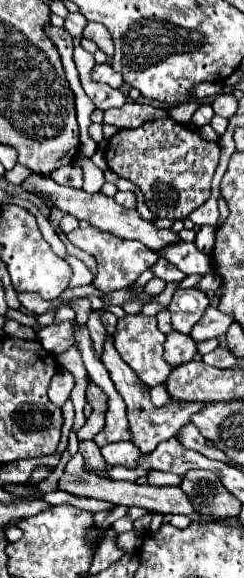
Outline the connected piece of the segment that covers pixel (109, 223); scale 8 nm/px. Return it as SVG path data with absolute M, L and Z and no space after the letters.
M31 174L29 178L25 178L25 182L21 184L21 188L23 188L25 192L39 192L39 194L47 196L47 198L53 202L53 208L57 208L57 210L61 210L61 212L65 212L65 214L71 214L71 216L75 216L75 218L79 218L79 220L87 220L91 226L95 226L95 228L99 228L99 230L105 230L105 232L111 232L111 234L115 234L115 236L119 236L119 238L139 240L139 242L143 242L145 246L149 246L151 250L155 250L155 252L157 252L159 248L163 248L163 246L173 244L173 242L179 240L179 236L173 234L171 230L159 230L159 228L155 228L151 222L139 218L137 210L127 210L127 208L115 204L113 198L109 198L109 196L105 196L105 194L101 194L101 192L89 194L89 192L85 192L85 190L75 190L75 188L69 188L69 186L61 186L61 184L57 184L53 178L41 176L41 174Z

